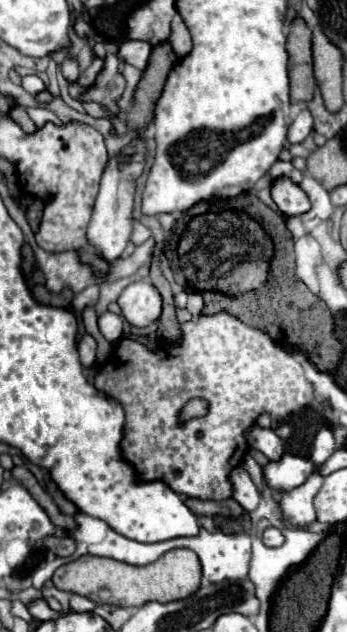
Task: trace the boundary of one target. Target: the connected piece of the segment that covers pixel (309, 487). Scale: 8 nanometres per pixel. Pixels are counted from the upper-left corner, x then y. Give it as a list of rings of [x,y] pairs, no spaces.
[[[311,474],[299,488],[293,488],[291,492],[279,492],[279,508],[295,528],[305,528],[317,520],[313,498],[319,492],[321,484],[323,476]]]

